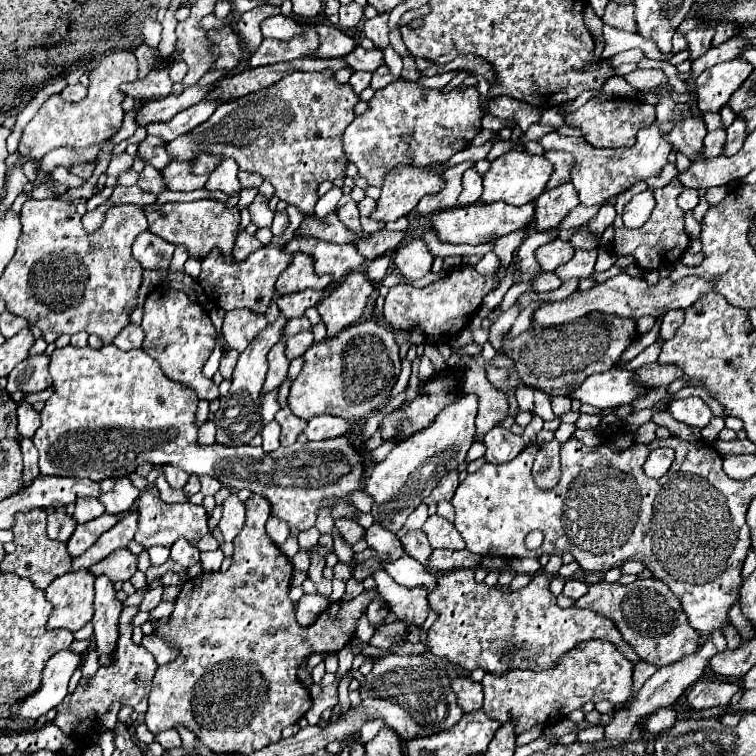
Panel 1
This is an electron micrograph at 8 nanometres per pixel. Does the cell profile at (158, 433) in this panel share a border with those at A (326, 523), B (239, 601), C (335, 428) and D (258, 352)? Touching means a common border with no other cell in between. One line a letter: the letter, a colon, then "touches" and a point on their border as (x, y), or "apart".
A: touches (330, 514)
B: touches (266, 499)
C: touches (328, 438)
D: touches (231, 445)

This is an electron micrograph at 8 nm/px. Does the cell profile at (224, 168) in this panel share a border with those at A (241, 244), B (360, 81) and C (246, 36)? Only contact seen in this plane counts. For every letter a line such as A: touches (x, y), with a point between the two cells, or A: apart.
A: apart
B: apart
C: apart

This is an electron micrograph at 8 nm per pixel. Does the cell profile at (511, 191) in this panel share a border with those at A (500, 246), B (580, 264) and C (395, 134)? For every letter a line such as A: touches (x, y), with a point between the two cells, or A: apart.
A: apart
B: apart
C: apart

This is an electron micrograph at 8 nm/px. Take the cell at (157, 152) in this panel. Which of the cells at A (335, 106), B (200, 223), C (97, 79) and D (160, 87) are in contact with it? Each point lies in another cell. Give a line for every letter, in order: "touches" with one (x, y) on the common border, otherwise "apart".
A: touches (167, 151)
B: apart
C: apart
D: apart

